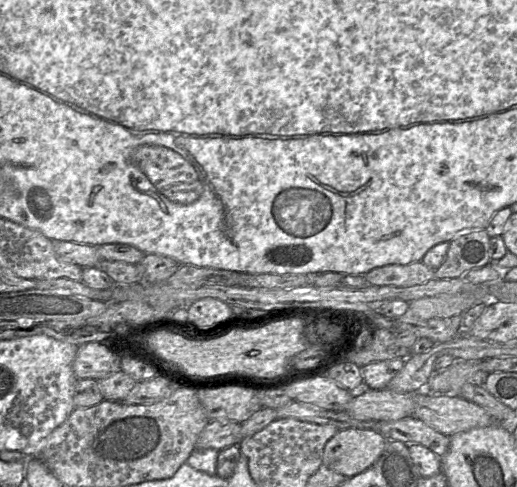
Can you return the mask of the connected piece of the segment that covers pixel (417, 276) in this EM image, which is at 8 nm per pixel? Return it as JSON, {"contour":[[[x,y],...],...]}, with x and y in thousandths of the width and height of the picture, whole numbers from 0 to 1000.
{"contour":[[[814,536],[787,544],[747,544],[725,550],[704,565],[720,587],[795,589],[841,573],[841,554]]]}

